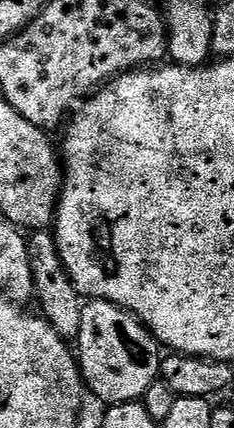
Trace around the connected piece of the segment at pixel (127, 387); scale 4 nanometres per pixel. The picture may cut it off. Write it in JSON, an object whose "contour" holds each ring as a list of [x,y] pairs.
{"contour":[[[96,298],[82,307],[76,357],[85,389],[89,393],[91,390],[105,404],[113,404],[145,399],[148,388],[159,381],[164,350],[150,329],[132,311]]]}

